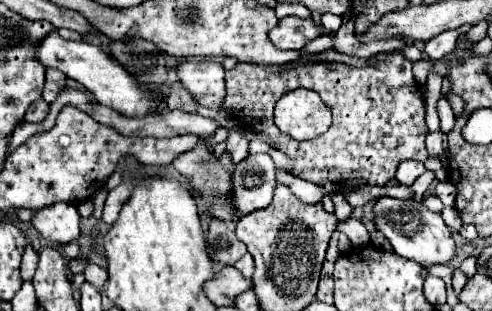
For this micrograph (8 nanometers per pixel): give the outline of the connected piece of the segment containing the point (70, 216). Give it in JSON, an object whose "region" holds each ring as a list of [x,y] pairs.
{"region":[[[50,204],[34,212],[32,226],[50,242],[72,242],[80,236],[80,214],[74,204]]]}

